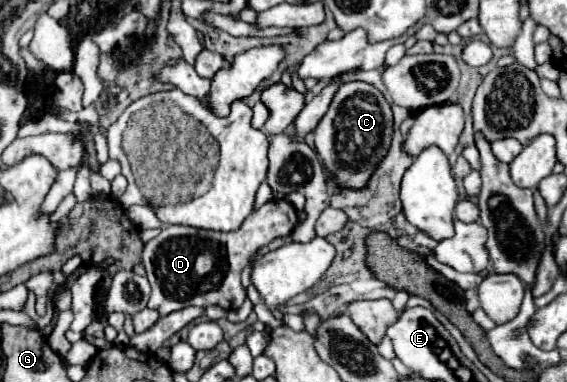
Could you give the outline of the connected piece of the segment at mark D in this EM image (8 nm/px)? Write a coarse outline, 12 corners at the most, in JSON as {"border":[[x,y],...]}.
{"border":[[283,198],[237,232],[165,226],[143,246],[135,332],[187,306],[241,308],[249,258],[297,226]]}

